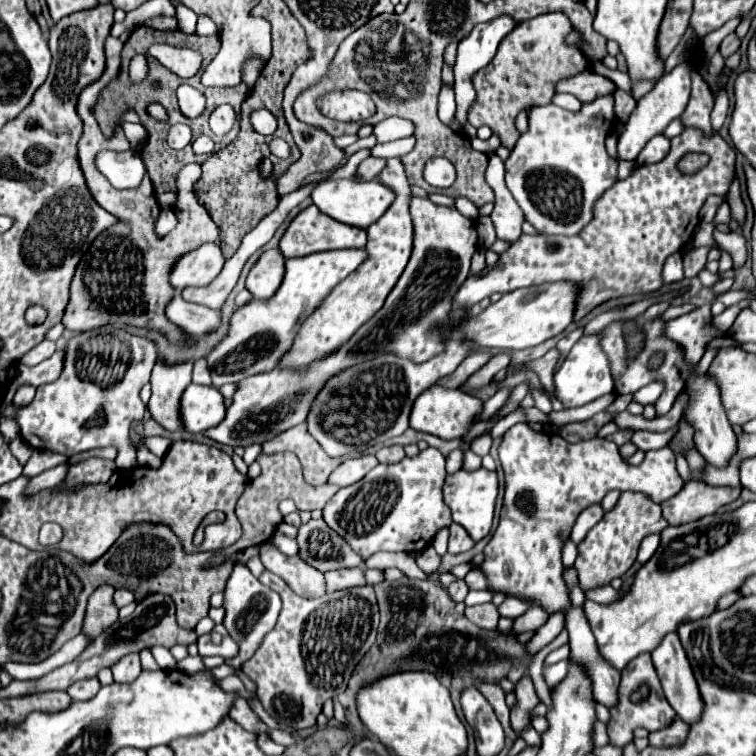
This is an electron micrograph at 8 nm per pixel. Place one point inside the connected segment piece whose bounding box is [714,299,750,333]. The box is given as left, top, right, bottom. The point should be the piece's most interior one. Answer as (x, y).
(722, 322)

